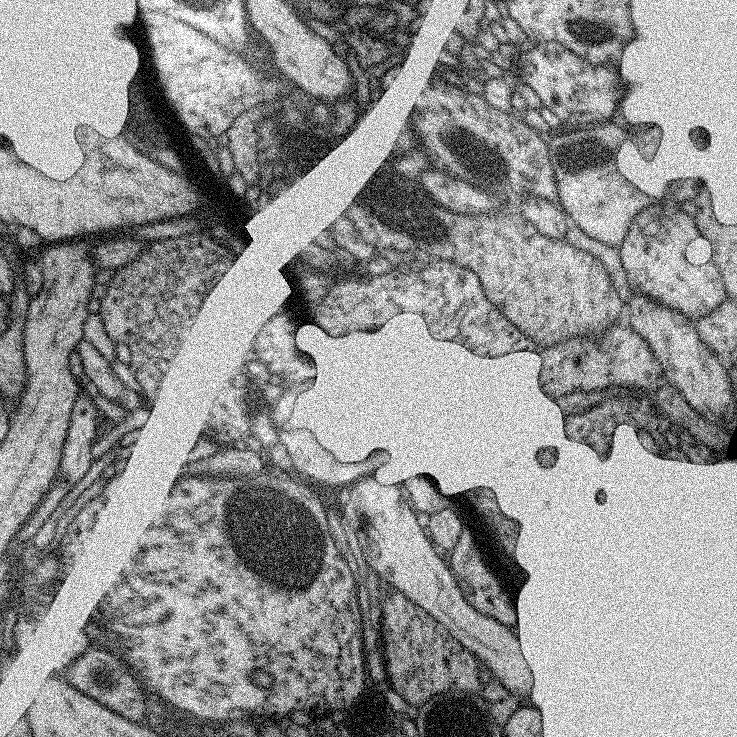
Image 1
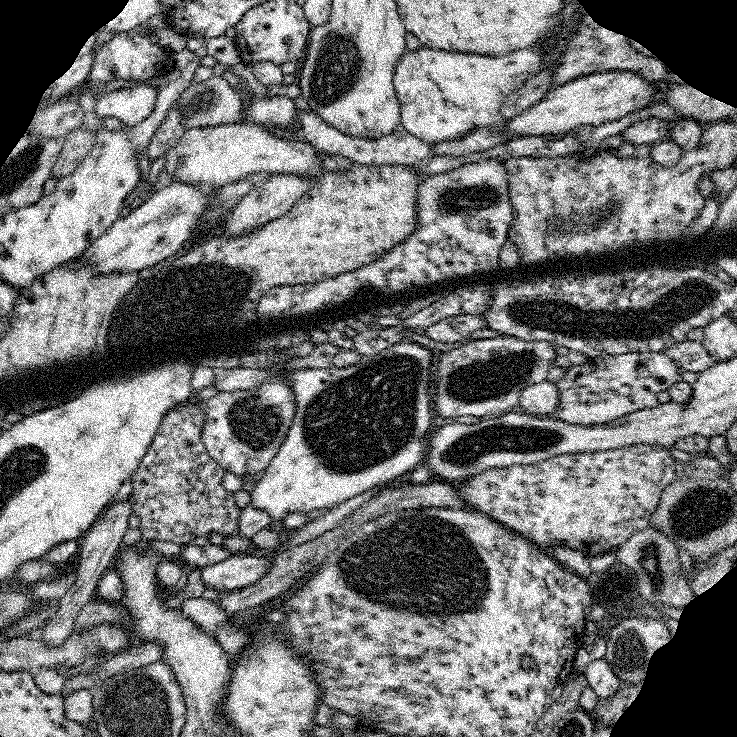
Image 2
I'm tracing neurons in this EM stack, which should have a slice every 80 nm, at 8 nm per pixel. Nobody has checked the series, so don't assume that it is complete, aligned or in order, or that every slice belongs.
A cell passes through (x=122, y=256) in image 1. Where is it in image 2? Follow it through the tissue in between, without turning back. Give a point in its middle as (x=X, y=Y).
(x=99, y=547)

